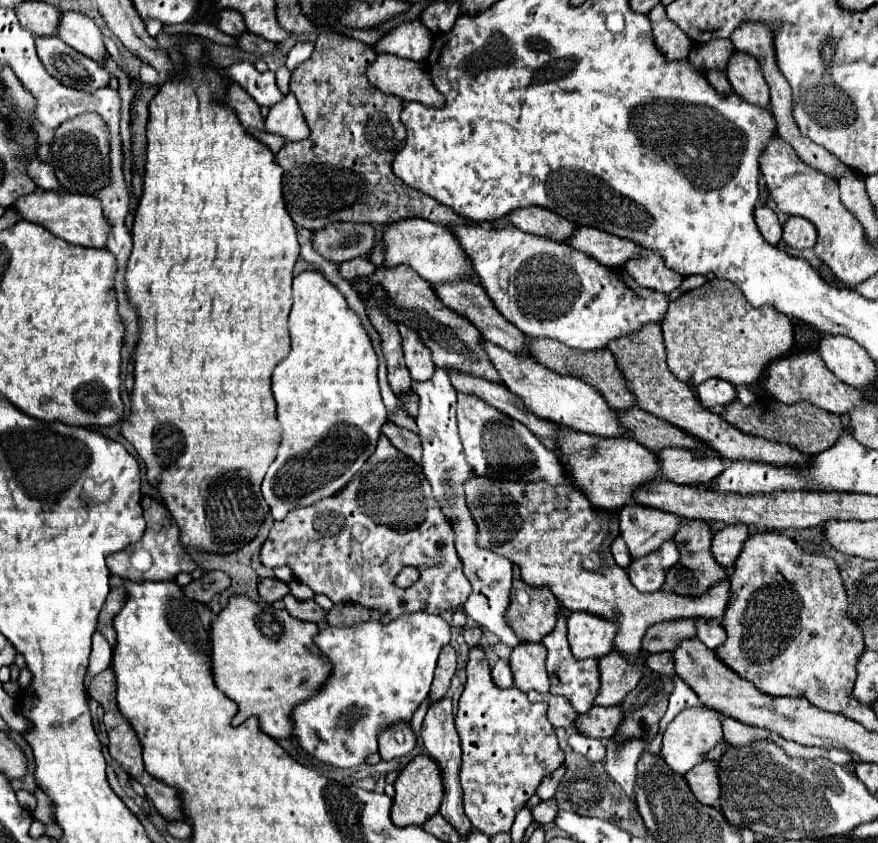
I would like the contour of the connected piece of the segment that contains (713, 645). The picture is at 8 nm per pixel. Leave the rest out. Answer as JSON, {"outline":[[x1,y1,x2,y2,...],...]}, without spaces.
{"outline":[[698,620,696,630,698,630,700,640,702,640,710,650,716,650,716,648,726,640,726,632,722,630,722,626,720,626,718,620]]}

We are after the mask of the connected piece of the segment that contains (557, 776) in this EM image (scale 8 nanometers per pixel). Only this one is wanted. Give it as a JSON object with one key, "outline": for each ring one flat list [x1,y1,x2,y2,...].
{"outline":[[558,768,558,770,554,770,550,776,546,776,542,782,540,782,540,786,538,786,538,790,536,790,536,794,540,796,540,800,550,800,550,798,554,798,554,792,558,790,558,784,562,782,562,776,566,774,566,768]]}

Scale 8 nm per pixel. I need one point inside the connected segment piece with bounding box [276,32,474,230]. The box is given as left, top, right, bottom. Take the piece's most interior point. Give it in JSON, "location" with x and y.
{"location":[343,173]}

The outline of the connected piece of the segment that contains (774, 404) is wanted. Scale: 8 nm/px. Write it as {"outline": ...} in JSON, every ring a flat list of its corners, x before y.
{"outline":[[764,398,764,400,758,400,754,404,754,408,746,408,744,404,732,402,726,406,726,410,720,416,722,416,722,420,726,420,730,426,742,430,744,434,752,434,752,436,760,436,760,438,766,438,772,442,788,444,808,456,824,452,826,448,830,448,830,444,836,444,838,436,842,436,842,432,844,432,842,418,838,414,826,412,806,400,802,400,798,404,782,404,774,398]]}

